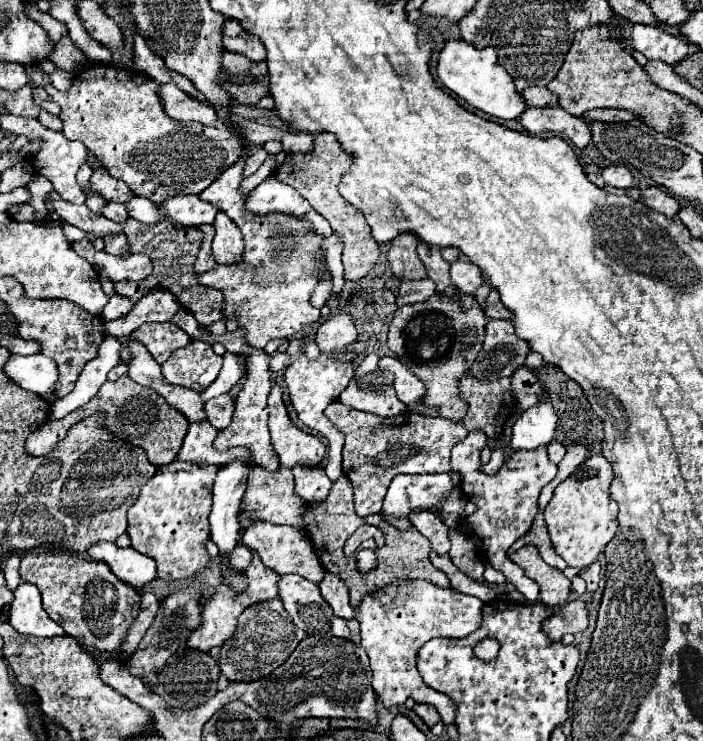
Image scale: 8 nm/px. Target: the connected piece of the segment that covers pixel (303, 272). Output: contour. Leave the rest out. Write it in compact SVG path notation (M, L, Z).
M244 145L244 153L240 155L240 161L236 161L236 165L230 165L208 189L200 193L202 199L222 209L240 227L244 235L244 257L242 261L236 261L236 265L218 265L208 273L198 275L198 281L202 285L224 291L224 315L226 317L240 315L240 325L246 331L248 345L256 349L264 349L264 345L270 339L278 339L278 337L290 339L296 333L300 333L306 325L318 321L320 309L312 305L310 297L320 281L318 277L330 275L330 271L324 261L324 249L322 249L324 237L320 237L318 233L312 233L312 229L308 229L308 221L300 221L300 217L284 217L284 213L270 213L268 217L252 217L252 213L244 209L244 201L248 199L248 193L240 193L240 181L244 181L244 165L246 165L246 159L252 155L252 151L254 151L252 147Z

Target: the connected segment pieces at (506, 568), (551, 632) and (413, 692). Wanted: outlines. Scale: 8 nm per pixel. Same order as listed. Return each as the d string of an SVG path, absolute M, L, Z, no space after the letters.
M470 431L468 437L458 443L451 453L451 467L462 476L460 489L464 489L466 497L476 503L476 511L468 517L464 517L462 527L464 533L474 541L474 545L480 549L480 553L486 557L486 561L500 573L506 575L510 583L516 585L516 589L528 599L538 601L538 585L536 581L528 579L524 575L524 569L518 567L514 561L510 561L508 549L512 543L520 537L524 537L538 515L538 497L540 489L550 483L556 477L556 465L548 459L546 447L530 449L530 451L514 451L510 461L504 463L504 467L496 475L486 475L480 471L480 451L486 445L486 433L484 431Z
M574 599L568 601L558 613L550 615L544 623L542 629L546 631L546 637L556 643L560 641L566 633L580 633L588 627L588 611L586 611L586 603L582 599Z
M426 579L400 581L384 587L376 597L364 597L360 609L356 611L356 619L360 621L360 645L370 657L372 687L380 701L386 707L402 705L408 697L416 703L430 703L438 709L442 723L452 725L456 713L454 701L424 683L420 671L416 669L416 657L420 647L434 637L460 639L474 633L482 623L482 609L484 603L478 597L442 589Z

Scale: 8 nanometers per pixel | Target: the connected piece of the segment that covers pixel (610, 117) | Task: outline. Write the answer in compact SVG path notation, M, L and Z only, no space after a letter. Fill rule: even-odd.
M592 109L588 113L582 115L586 121L606 121L606 123L614 123L614 121L632 121L636 119L636 113L626 113L622 109Z

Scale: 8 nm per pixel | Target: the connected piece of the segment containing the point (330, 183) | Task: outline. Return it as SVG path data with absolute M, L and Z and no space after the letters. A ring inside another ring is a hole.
M318 133L314 139L314 151L310 155L288 155L284 159L284 163L274 171L274 175L282 183L296 187L308 199L308 203L330 221L332 229L342 235L344 277L358 281L376 265L376 261L380 257L380 245L374 241L362 211L358 211L354 205L350 205L336 189L342 175L348 171L350 163L352 163L352 157L348 157L348 153L344 153L344 149L340 149L340 141L336 141L336 137L332 137L332 133Z

